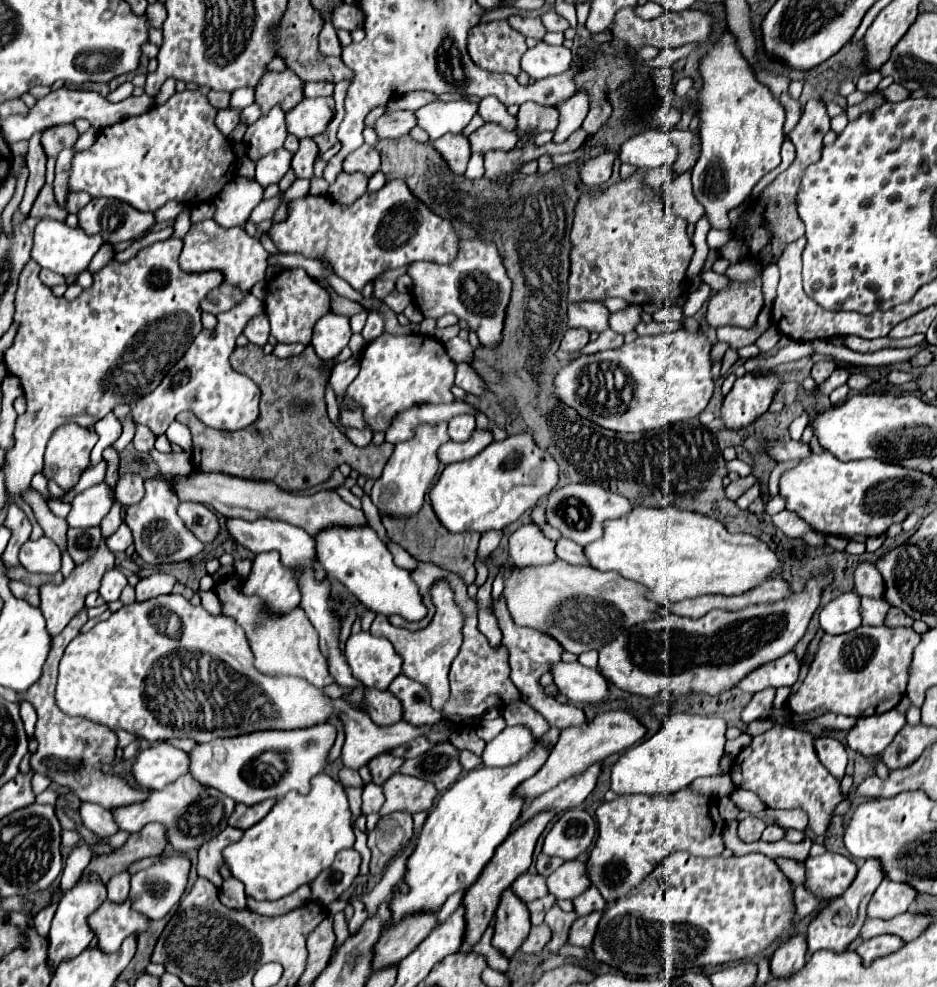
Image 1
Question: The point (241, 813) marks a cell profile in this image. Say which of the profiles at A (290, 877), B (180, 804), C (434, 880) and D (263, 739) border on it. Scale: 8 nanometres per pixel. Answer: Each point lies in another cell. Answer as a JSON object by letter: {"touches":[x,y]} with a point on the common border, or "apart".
{"A":{"touches":[261,818]},"B":{"touches":[231,814]},"C":"apart","D":{"touches":[257,803]}}

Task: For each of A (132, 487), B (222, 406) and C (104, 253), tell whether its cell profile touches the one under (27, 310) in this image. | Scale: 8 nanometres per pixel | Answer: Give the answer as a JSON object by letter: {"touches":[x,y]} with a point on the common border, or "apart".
{"A":"apart","B":{"touches":[169,369]},"C":{"touches":[103,267]}}

